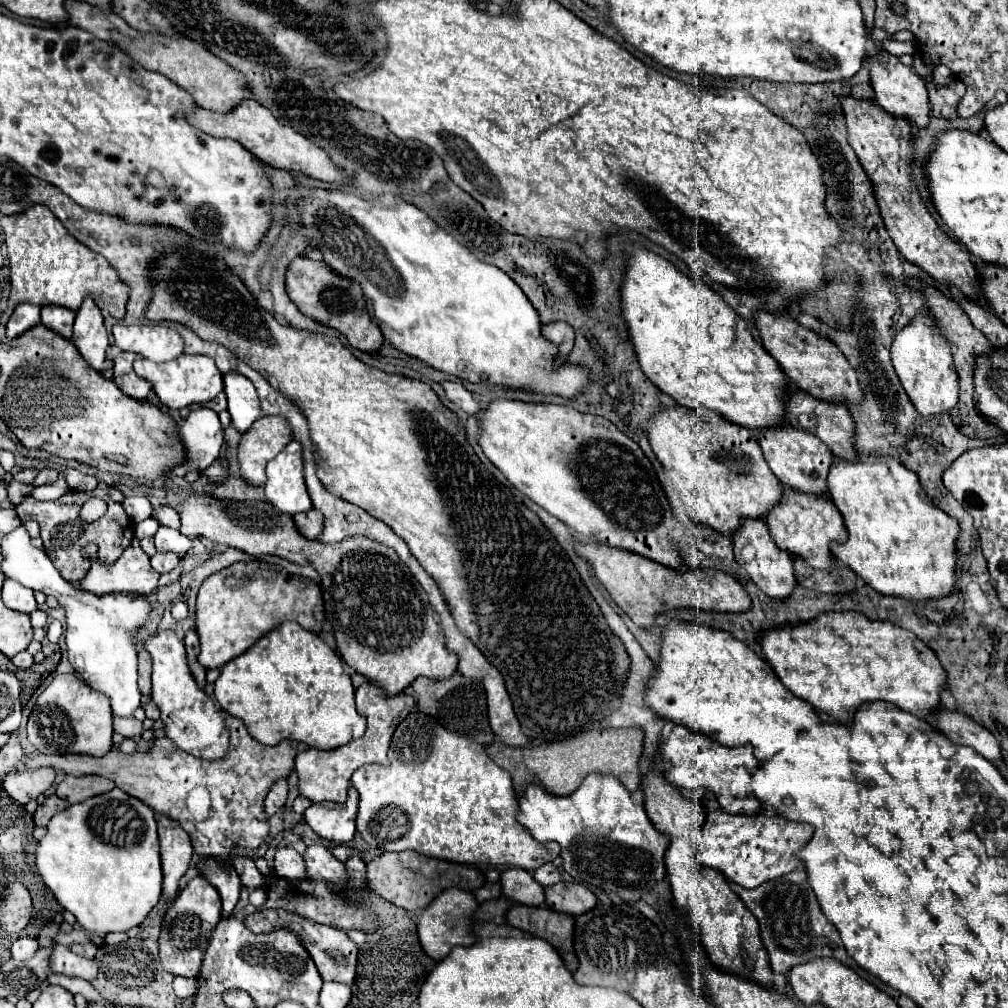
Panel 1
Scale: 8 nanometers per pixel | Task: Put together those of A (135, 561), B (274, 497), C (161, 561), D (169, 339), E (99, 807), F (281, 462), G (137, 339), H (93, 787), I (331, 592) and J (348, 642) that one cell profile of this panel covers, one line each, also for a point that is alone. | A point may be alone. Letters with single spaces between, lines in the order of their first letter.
A
B F
C
D G
E
H
I J

